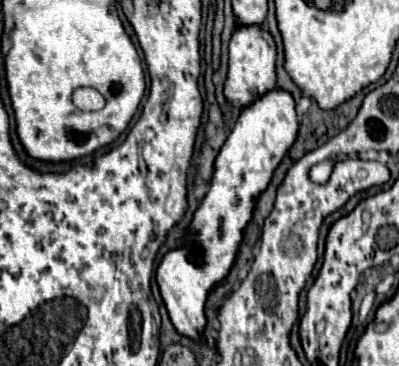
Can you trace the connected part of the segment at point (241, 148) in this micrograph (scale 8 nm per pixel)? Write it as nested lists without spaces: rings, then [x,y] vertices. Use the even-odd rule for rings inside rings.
[[[281,88],[269,90],[259,96],[255,102],[245,106],[241,116],[237,118],[229,138],[225,140],[215,160],[211,188],[193,216],[193,244],[165,254],[157,268],[157,284],[177,332],[189,338],[197,338],[203,332],[203,306],[207,294],[217,282],[221,282],[229,274],[235,262],[237,248],[241,244],[243,230],[251,220],[255,202],[259,194],[267,188],[273,170],[283,160],[285,152],[295,142],[297,130],[299,116],[295,110],[295,100],[289,92]]]

